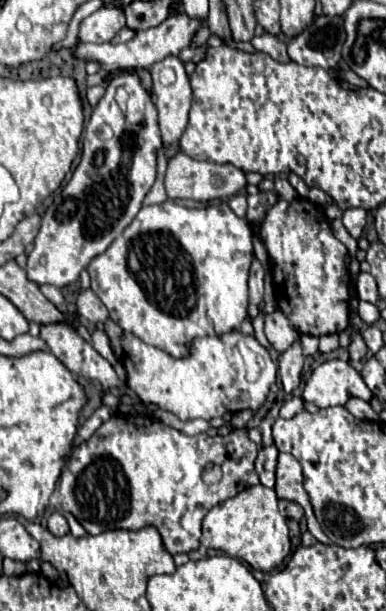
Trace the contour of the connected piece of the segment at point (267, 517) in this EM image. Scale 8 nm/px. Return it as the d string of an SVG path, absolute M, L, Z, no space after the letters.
M254 485L244 489L232 499L212 507L202 523L200 543L210 549L224 551L226 555L248 563L252 569L270 573L278 569L290 555L290 535L286 519L278 511L278 497L274 489Z

